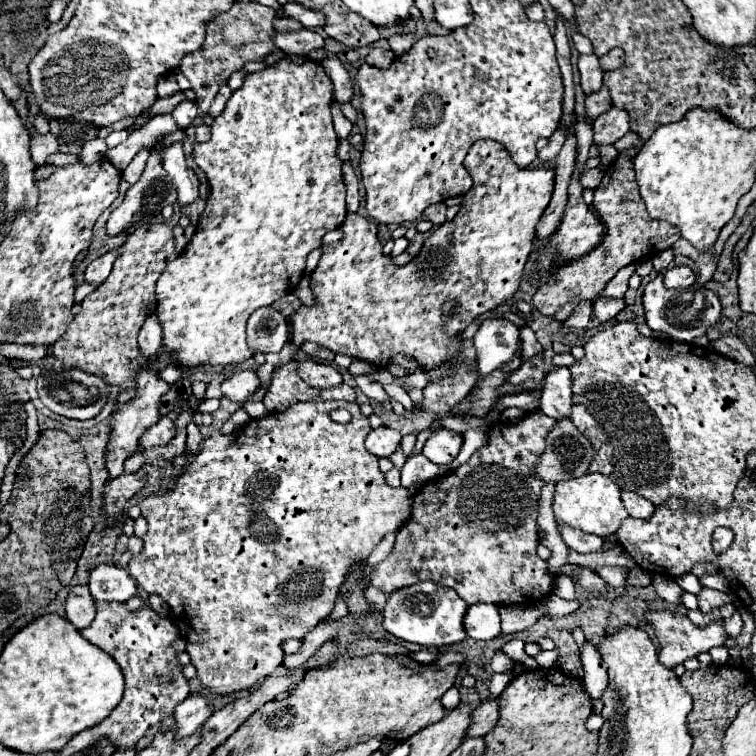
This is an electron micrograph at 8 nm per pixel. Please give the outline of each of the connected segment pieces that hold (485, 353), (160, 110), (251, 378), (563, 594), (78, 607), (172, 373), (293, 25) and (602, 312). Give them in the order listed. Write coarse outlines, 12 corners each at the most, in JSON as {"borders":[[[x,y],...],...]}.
{"borders":[[[485,320],[473,336],[479,376],[519,356],[519,328]],[[181,92],[155,100],[149,108],[149,118],[169,114],[179,100],[185,96]],[[253,370],[231,374],[223,384],[223,398],[243,404],[259,388]],[[569,575],[556,579],[553,592],[565,600],[576,598]],[[73,586],[65,616],[77,630],[93,622],[95,600],[87,586]],[[171,362],[161,376],[173,384],[183,376],[183,366]],[[288,17],[275,18],[273,26],[281,33],[297,31],[300,22]],[[601,298],[593,302],[593,318],[607,322],[625,306],[623,300]]]}

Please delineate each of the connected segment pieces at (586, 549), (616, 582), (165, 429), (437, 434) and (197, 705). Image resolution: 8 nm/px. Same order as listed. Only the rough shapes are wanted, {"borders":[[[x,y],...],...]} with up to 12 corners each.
{"borders":[[[567,526],[559,528],[565,544],[591,554],[605,548],[605,538]],[[603,566],[599,576],[613,588],[625,588],[629,570]],[[161,416],[139,438],[143,448],[163,446],[175,436],[173,420]],[[447,428],[433,430],[423,456],[449,464],[463,438]],[[205,696],[175,708],[175,740],[191,736],[211,716]]]}

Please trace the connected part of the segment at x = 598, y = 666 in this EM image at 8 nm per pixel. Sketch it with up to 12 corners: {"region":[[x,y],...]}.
{"region":[[593,644],[581,650],[583,686],[591,698],[607,688],[607,668]]}

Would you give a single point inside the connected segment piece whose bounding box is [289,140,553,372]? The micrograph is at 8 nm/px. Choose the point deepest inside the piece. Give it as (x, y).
(365, 307)

